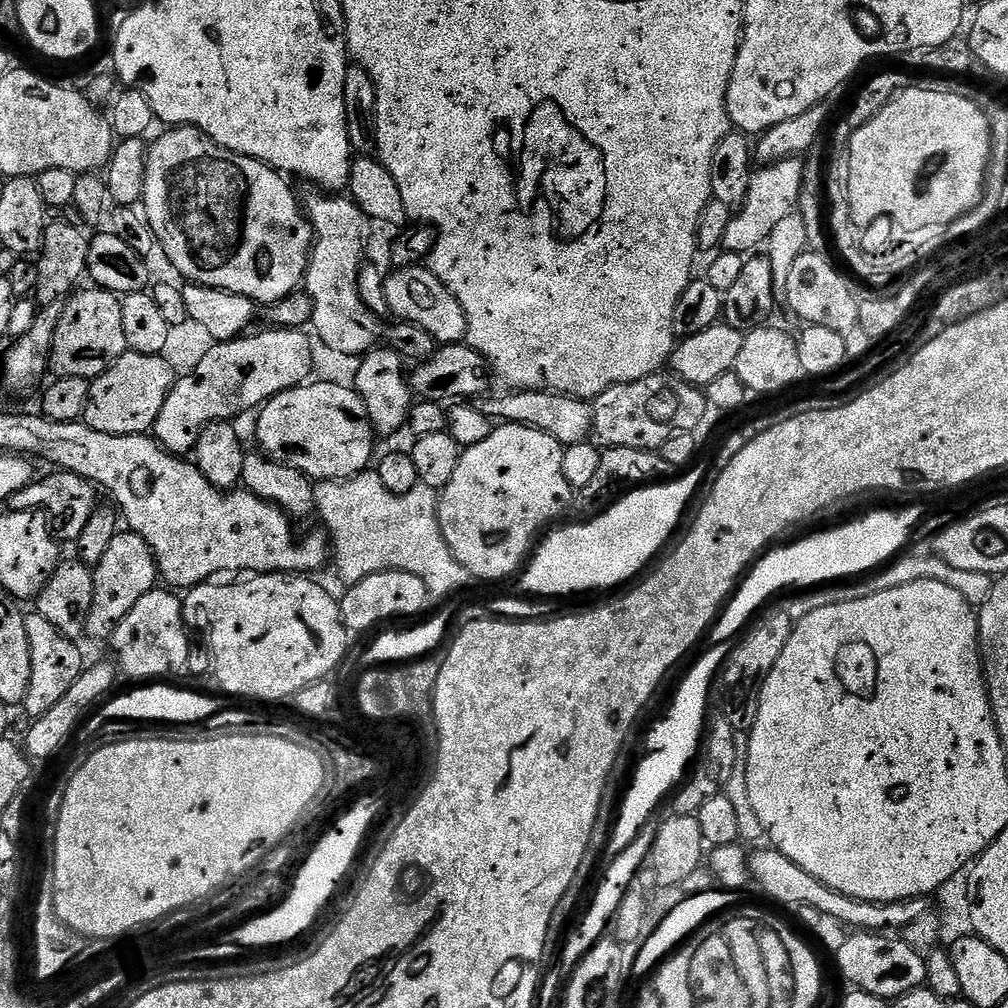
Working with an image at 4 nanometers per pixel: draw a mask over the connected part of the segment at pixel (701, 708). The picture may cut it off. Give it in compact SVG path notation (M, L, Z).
M712 647L705 651L704 660L698 661L689 670L688 677L681 682L680 689L672 700L672 709L669 710L668 717L653 726L652 733L648 736L648 753L645 754L644 761L637 766L636 773L632 776L632 785L629 786L628 793L620 804L620 817L617 818L616 825L612 828L612 837L608 840L609 857L619 855L635 842L639 833L646 828L652 811L659 806L660 799L668 791L671 793L685 779L690 765L697 759L696 747L700 744L700 731L704 728L704 711L708 708L708 690L714 684L709 680L708 672L720 656L728 658L724 655L722 647L720 652L716 652Z

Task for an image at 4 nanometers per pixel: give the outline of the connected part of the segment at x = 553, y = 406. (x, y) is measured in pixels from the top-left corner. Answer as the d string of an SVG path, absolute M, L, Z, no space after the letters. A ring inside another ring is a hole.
M508 390L505 396L492 397L492 394L477 396L471 401L472 408L482 414L491 416L493 421L506 424L524 424L534 430L542 430L542 434L550 434L562 446L585 443L592 435L594 414L592 404L580 400L576 396L565 396L562 392L551 390L533 390L522 392Z

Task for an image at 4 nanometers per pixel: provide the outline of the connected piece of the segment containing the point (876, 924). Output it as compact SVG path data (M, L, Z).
M765 846L761 852L752 852L750 856L750 876L753 881L760 883L760 888L772 900L780 904L796 904L795 906L807 906L819 912L821 917L832 920L841 920L842 923L852 926L851 928L864 932L875 932L877 934L892 934L897 930L903 930L918 919L930 912L929 901L923 896L913 900L902 902L890 902L879 904L878 902L862 902L850 898L846 894L838 894L838 890L830 890L814 874L806 874L802 866L794 866L786 854L777 852L771 846Z

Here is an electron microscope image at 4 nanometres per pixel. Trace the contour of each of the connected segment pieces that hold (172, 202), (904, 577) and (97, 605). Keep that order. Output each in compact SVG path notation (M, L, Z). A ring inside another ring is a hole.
M173 127L165 136L157 138L147 149L144 158L144 195L142 197L142 211L148 218L148 225L154 230L159 251L168 255L168 260L181 272L185 281L194 284L205 284L208 288L217 288L220 292L232 292L235 296L244 296L248 300L255 300L257 305L271 304L276 306L296 292L302 284L302 269L310 255L310 225L305 209L296 201L292 188L287 184L281 173L275 168L269 168L260 160L249 156L239 156L236 152L227 152L219 148L209 136L199 132L197 128Z
M901 555L899 558L893 559L883 570L877 571L871 578L864 578L859 582L836 582L831 586L820 586L815 590L805 591L808 592L805 596L800 596L797 600L792 600L786 604L786 610L792 621L795 622L806 618L806 614L814 614L814 610L822 610L822 606L838 606L838 602L854 602L858 598L870 598L870 594L878 594L882 590L890 590L894 586L906 586L910 582L918 582L919 580L946 582L946 586L954 586L954 590L958 590L958 594L962 594L962 598L966 598L968 603L973 606L982 605L986 602L986 598L990 598L994 583L993 577L978 574L974 570L954 570L946 562L942 562L939 556L927 555Z
M131 530L117 531L114 542L106 554L94 566L94 602L90 602L90 614L86 618L84 627L87 639L107 641L114 634L114 630L134 610L142 594L152 591L158 584L156 559L138 532Z

